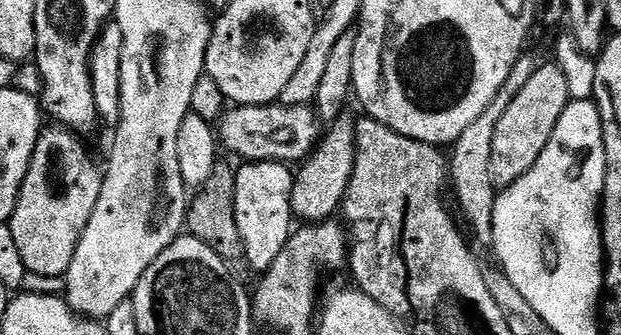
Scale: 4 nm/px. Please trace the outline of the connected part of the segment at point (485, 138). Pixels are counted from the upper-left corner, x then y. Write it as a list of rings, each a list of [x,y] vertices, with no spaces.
[[[531,50],[524,51],[523,55],[517,58],[513,70],[509,70],[509,78],[505,78],[505,86],[497,90],[497,98],[485,106],[481,118],[473,122],[473,126],[465,129],[465,134],[457,138],[455,143],[449,148],[449,184],[453,189],[455,187],[455,196],[459,199],[459,208],[463,211],[463,216],[467,219],[469,227],[475,231],[475,236],[485,246],[491,244],[493,238],[493,210],[495,209],[495,197],[497,189],[493,182],[493,133],[497,131],[497,122],[505,115],[505,110],[521,94],[521,89],[528,84],[529,78],[537,74],[540,57],[537,58],[531,53]]]

